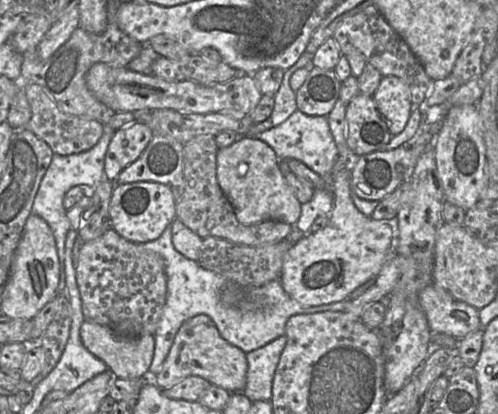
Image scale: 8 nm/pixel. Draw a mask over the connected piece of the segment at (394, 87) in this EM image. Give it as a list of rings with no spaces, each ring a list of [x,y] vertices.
[[[382,76],[372,97],[387,124],[389,132],[393,136],[401,133],[413,108],[407,85],[396,76]]]

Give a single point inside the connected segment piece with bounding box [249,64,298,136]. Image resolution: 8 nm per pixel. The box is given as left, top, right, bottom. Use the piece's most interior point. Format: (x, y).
(285, 104)

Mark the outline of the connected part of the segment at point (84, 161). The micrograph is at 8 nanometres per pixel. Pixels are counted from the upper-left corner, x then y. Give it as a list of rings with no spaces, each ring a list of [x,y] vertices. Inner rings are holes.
[[[106,127],[105,132],[98,143],[87,151],[71,155],[53,154],[52,161],[41,180],[39,189],[34,199],[32,213],[38,215],[46,221],[56,242],[59,259],[59,283],[57,286],[57,293],[63,293],[65,289],[65,242],[67,233],[71,230],[71,224],[67,217],[67,210],[63,206],[64,196],[66,192],[74,186],[95,187],[103,179],[106,179],[104,178],[104,160],[108,145],[114,132],[114,130]]]

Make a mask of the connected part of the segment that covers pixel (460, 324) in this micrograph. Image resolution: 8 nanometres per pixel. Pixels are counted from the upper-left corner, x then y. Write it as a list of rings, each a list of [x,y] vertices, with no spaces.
[[[433,283],[420,291],[419,304],[432,333],[444,333],[459,340],[482,328],[478,309],[454,299]]]

